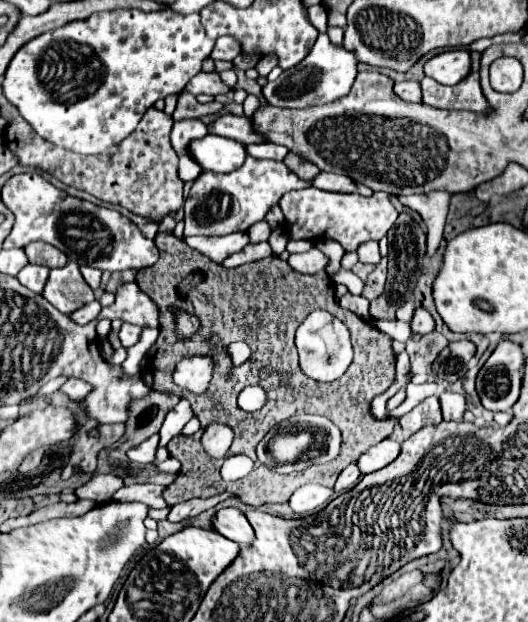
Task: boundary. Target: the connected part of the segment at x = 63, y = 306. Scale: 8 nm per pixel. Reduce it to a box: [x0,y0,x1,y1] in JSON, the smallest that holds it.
[43,261,93,315]

